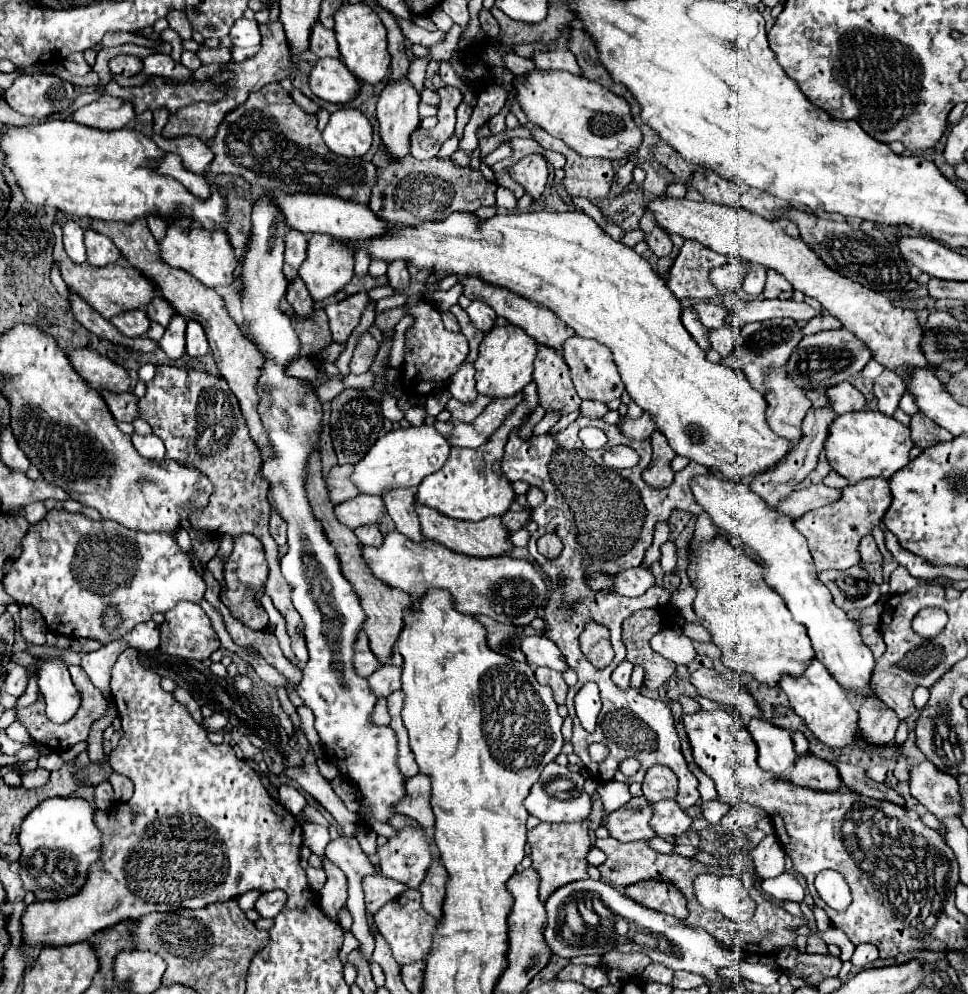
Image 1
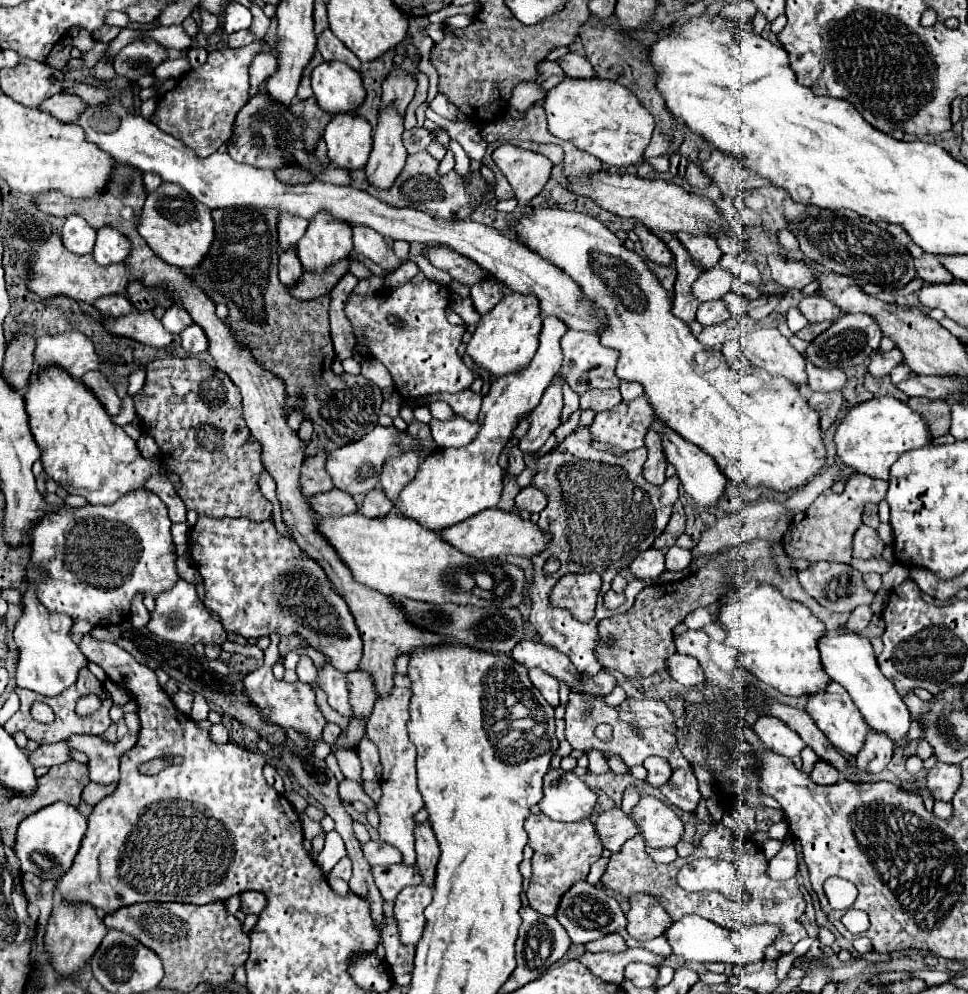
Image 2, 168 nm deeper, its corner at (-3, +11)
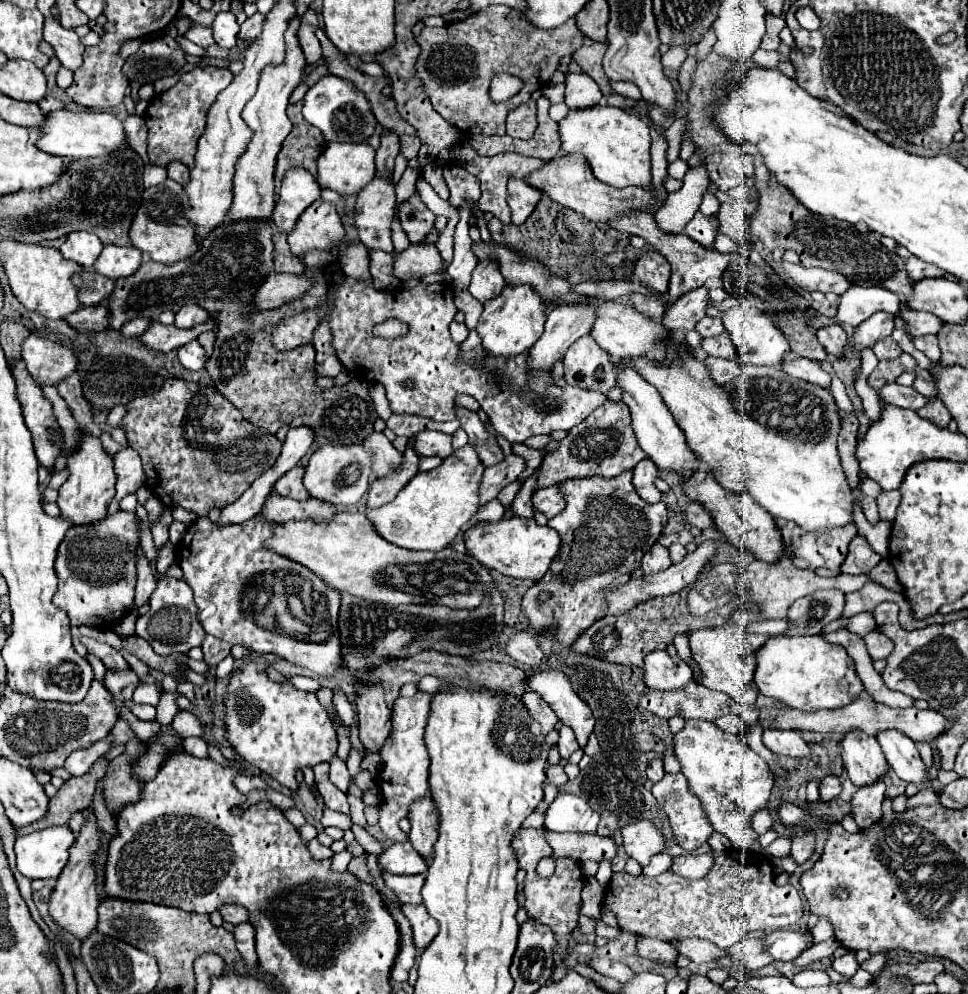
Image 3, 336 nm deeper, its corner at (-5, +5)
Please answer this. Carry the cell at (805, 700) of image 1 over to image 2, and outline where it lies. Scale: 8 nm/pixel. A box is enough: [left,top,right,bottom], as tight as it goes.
[807,682,869,756]

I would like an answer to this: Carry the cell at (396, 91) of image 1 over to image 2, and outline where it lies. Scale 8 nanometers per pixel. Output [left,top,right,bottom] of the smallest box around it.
[365,108,407,190]

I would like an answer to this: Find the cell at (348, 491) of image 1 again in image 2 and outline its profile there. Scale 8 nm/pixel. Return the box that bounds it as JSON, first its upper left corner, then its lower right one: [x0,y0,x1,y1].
[299,452,333,496]

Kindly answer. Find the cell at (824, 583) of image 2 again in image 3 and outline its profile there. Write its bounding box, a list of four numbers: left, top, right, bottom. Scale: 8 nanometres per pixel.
[787,588,845,634]

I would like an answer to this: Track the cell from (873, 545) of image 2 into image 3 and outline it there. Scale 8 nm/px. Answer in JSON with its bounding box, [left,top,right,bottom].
[841,536,883,574]

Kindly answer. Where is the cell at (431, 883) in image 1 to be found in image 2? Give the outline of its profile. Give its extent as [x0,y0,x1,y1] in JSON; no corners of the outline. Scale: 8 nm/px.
[415,822,441,886]

